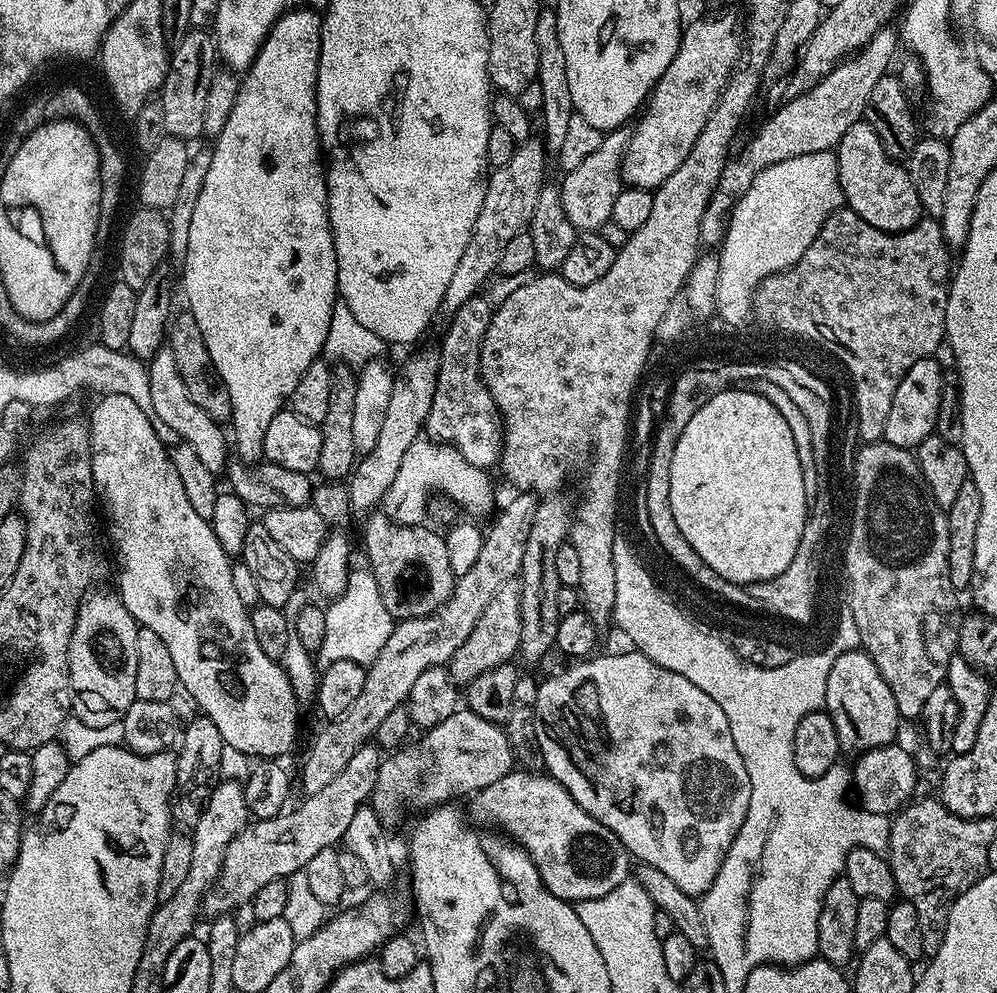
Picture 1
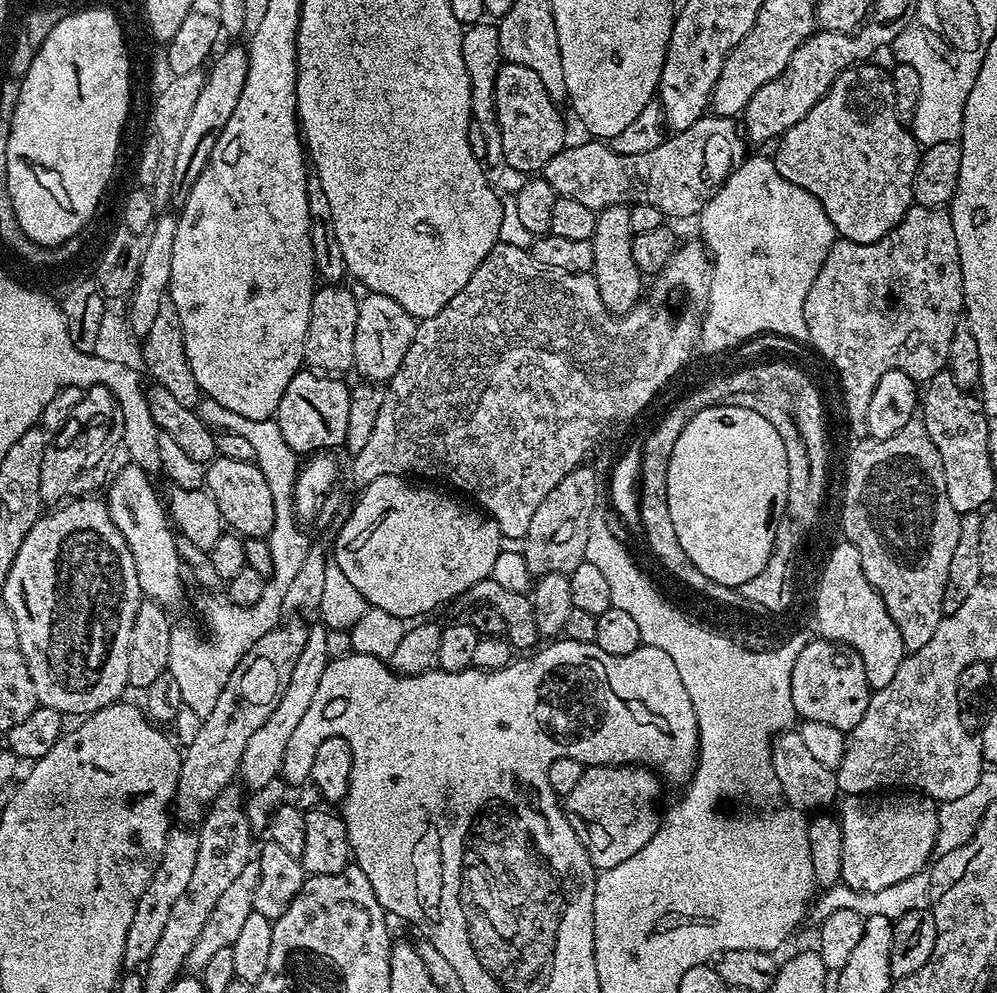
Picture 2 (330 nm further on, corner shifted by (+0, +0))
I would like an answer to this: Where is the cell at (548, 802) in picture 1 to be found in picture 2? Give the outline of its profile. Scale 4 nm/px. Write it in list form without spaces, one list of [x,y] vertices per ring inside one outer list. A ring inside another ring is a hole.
[[[594,764],[585,767],[578,786],[563,797],[562,807],[593,869],[619,866],[626,858],[634,858],[634,854],[654,838],[662,819],[660,788],[660,777],[647,766]]]

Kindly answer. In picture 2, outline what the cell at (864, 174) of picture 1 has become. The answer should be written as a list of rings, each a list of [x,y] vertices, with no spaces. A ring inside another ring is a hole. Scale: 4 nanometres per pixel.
[[[865,62],[838,74],[838,78],[830,85],[828,93],[818,102],[818,106],[814,106],[814,110],[810,110],[810,114],[806,114],[806,118],[802,118],[802,122],[790,126],[790,130],[779,137],[779,144],[780,153],[775,153],[774,156],[779,171],[788,180],[797,184],[799,188],[804,188],[819,202],[822,210],[826,210],[830,222],[843,239],[853,240],[854,242],[878,242],[882,237],[888,235],[890,230],[897,228],[900,225],[900,219],[908,213],[909,208],[913,207],[912,187],[914,186],[922,148],[921,145],[917,144],[916,137],[898,118],[894,106],[894,82],[887,67],[885,69],[879,68],[876,62]]]

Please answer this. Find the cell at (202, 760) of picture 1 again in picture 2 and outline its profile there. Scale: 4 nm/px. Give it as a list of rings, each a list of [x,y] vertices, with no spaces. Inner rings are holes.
[[[188,826],[169,827],[166,846],[162,846],[162,854],[158,866],[152,872],[146,890],[142,890],[142,898],[138,898],[138,906],[134,910],[134,918],[130,918],[130,930],[126,930],[126,946],[124,947],[123,967],[128,970],[140,970],[148,963],[154,949],[170,918],[170,909],[174,902],[182,898],[186,885],[194,875],[194,866],[198,862],[199,831]]]

